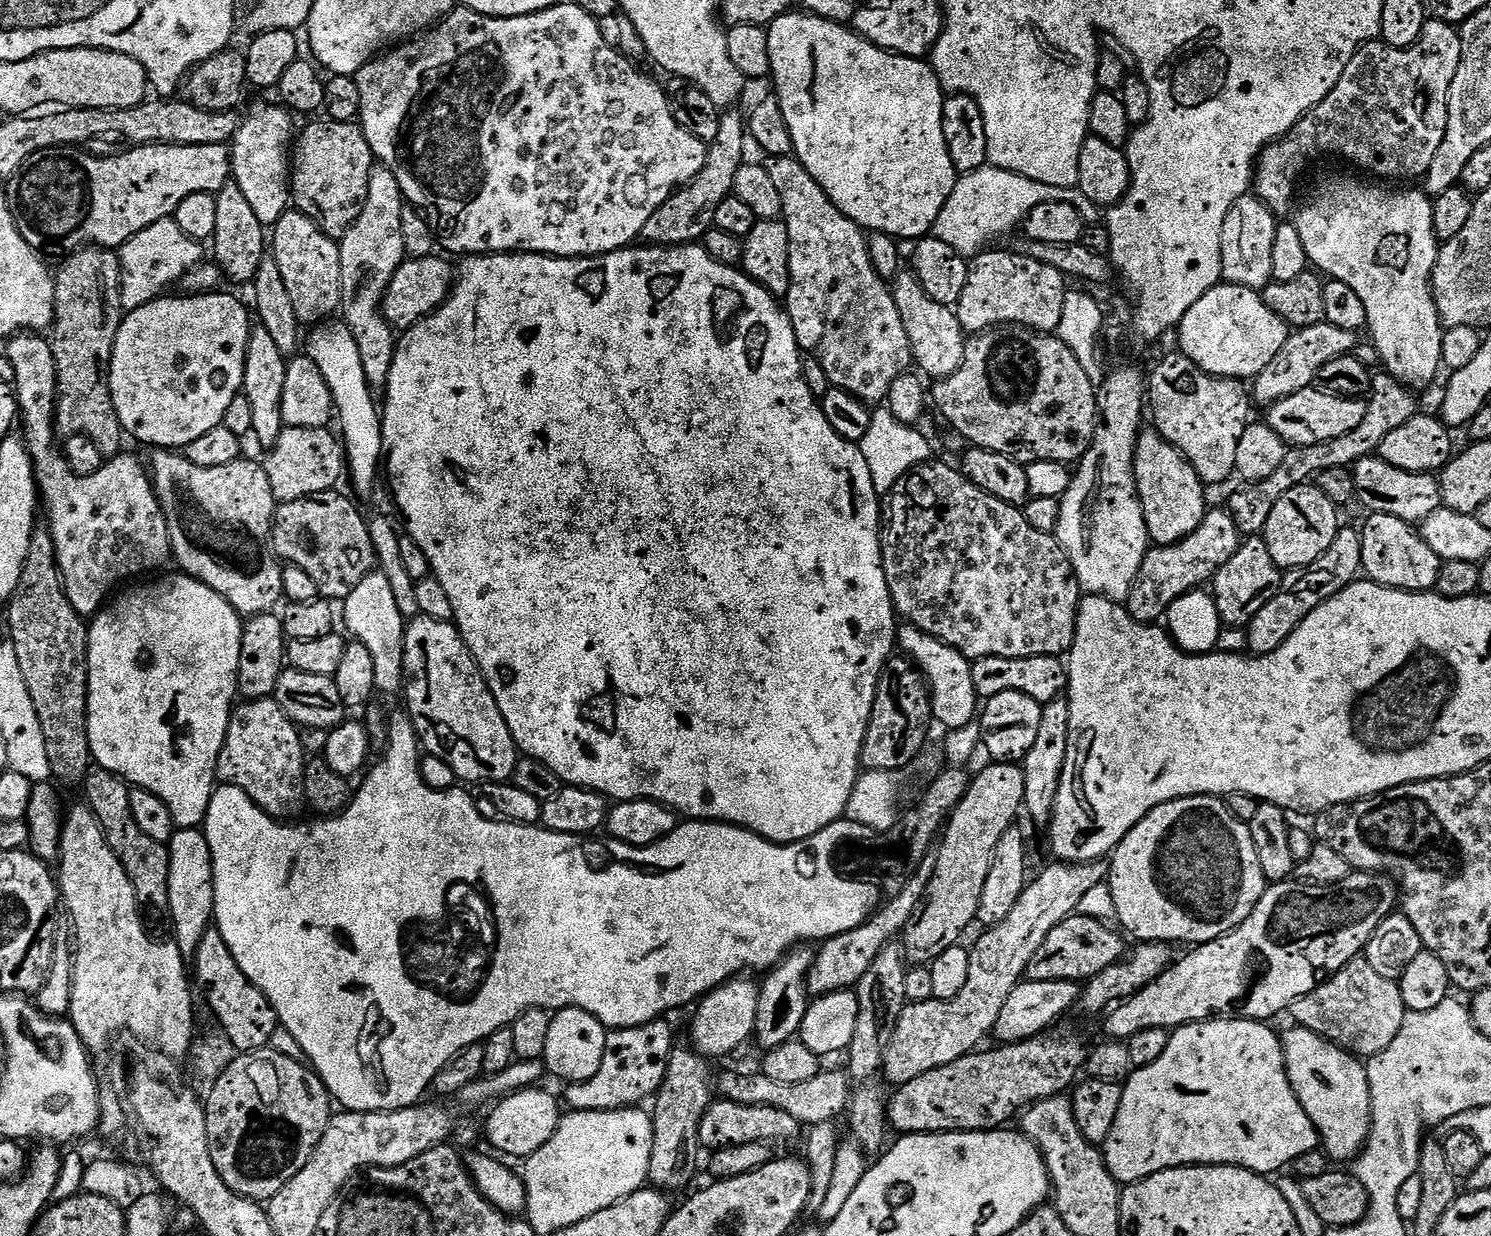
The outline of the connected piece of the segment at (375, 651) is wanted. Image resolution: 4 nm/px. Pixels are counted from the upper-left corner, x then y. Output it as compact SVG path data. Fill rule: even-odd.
M373 570L368 573L354 590L342 602L342 624L348 627L347 635L353 641L366 650L370 650L370 658L374 662L374 674L376 675L377 693L401 691L405 683L404 674L404 629L406 620L398 612L397 603L394 602L393 591L390 590L390 582L384 573Z

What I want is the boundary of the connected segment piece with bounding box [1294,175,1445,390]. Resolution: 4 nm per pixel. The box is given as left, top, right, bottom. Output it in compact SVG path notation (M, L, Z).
M1328 176L1312 192L1308 204L1300 208L1300 213L1294 217L1294 223L1298 230L1298 238L1302 238L1302 246L1306 246L1309 265L1317 273L1325 277L1346 282L1358 298L1362 298L1362 306L1366 306L1367 331L1372 331L1372 340L1376 343L1376 352L1380 355L1380 360L1384 363L1383 371L1387 375L1394 377L1401 384L1412 390L1420 390L1423 384L1428 384L1439 372L1442 372L1442 338L1445 329L1440 323L1440 315L1436 309L1436 303L1432 297L1432 271L1436 265L1436 253L1438 251L1438 241L1432 229L1432 200L1423 191L1415 192L1412 186L1388 186L1392 188L1379 188L1379 183L1369 182L1367 179L1356 176Z

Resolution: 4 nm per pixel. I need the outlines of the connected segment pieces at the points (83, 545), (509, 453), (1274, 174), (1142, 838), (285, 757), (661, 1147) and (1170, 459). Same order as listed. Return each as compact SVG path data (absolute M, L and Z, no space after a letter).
M17 334L7 341L8 360L12 363L10 380L16 393L18 420L22 428L24 424L22 439L28 448L36 475L38 500L42 505L43 515L44 512L48 515L46 531L52 537L56 569L60 572L64 594L77 615L91 618L105 607L106 601L121 587L119 584L123 580L132 580L143 572L152 572L164 559L169 559L168 527L164 514L160 511L160 503L152 488L149 473L134 457L121 454L105 459L104 464L94 474L73 474L61 445L56 445L56 363L51 343L42 337L40 334Z
M694 243L694 244L678 244L678 245L676 245L676 247L674 247L674 248L661 248L661 247L659 247L659 246L639 246L639 247L640 247L640 248L636 248L636 247L637 247L637 246L629 246L629 247L627 247L627 248L620 248L620 249L619 249L619 250L617 250L617 251L616 251L616 252L605 252L605 253L604 253L604 255L602 255L602 256L581 256L581 257L579 257L579 258L561 258L561 257L559 257L559 256L537 256L537 255L536 255L536 253L534 253L534 252L498 252L498 253L495 253L495 254L493 254L493 255L491 255L491 256L469 256L469 257L467 257L467 259L465 259L465 260L464 260L464 261L463 261L463 263L461 263L461 264L464 264L464 263L465 263L465 264L464 264L464 265L462 265L462 266L461 266L461 268L458 268L458 275L457 275L457 276L456 276L456 277L455 277L455 280L454 280L454 283L453 283L453 285L452 285L452 290L451 290L451 292L449 292L449 293L448 293L448 298L447 298L447 300L445 300L445 301L444 301L444 303L443 303L443 304L441 304L441 305L440 305L440 307L439 307L439 308L437 308L437 309L436 309L436 311L434 311L434 312L432 312L432 313L430 313L430 314L429 314L429 315L428 315L428 316L426 316L426 317L424 317L424 319L423 319L423 320L419 320L419 321L418 321L418 322L417 322L417 324L415 324L415 326L414 326L414 327L413 327L413 328L410 328L410 329L407 329L407 331L405 331L405 332L404 332L404 333L403 333L403 335L401 335L401 336L400 336L400 337L399 337L399 340L398 340L398 343L397 343L397 345L396 345L396 353L395 353L395 354L394 354L394 358L393 358L393 359L392 359L392 365L391 365L391 366L390 366L390 378L389 378L389 379L388 379L388 386L387 386L387 389L386 389L386 391L385 391L385 392L384 392L384 393L383 393L383 396L384 396L384 395L385 395L385 396L384 396L384 404L383 404L383 400L382 400L382 427L383 427L383 429L384 429L384 447L385 447L385 449L386 449L386 472L387 472L387 468L388 468L388 480L389 480L389 482L390 482L390 483L392 483L392 496L393 496L393 498L394 498L394 499L396 499L396 504L397 504L397 506L398 506L398 507L400 507L400 512L401 512L401 514L402 514L402 515L404 515L404 524L405 524L405 526L406 526L406 527L408 527L408 528L405 528L405 529L406 529L406 532L407 532L407 535L409 535L409 536L411 536L411 537L412 537L412 540L413 540L413 541L414 541L414 542L418 542L418 546L419 546L419 547L420 547L420 549L421 549L421 550L422 550L422 554L426 554L426 558L427 558L427 559L428 559L428 567L429 567L429 569L430 569L430 572L431 572L431 575L432 575L432 576L433 576L433 577L434 577L434 578L435 578L435 580L437 580L437 581L438 581L438 583L440 583L440 585L441 585L441 586L442 586L442 590L446 590L446 598L448 598L448 599L449 599L449 600L450 600L450 606L451 606L451 607L452 607L452 620L453 620L453 621L454 621L454 623L455 623L455 626L456 626L456 629L457 629L457 630L459 630L459 632L460 632L460 637L462 637L462 639L463 639L463 640L464 640L464 645L466 645L466 646L467 646L467 648L469 648L469 650L471 650L471 652L472 652L472 657L474 657L474 659L475 659L475 660L476 660L476 667L477 667L477 668L479 668L479 669L480 669L480 672L481 672L481 673L482 673L482 674L483 674L483 676L484 676L484 680L485 680L485 681L486 681L486 682L487 682L487 684L488 684L488 689L489 689L489 690L490 690L490 694L491 694L491 695L492 695L492 697L494 697L494 698L495 698L495 699L496 699L496 705L497 705L497 706L498 706L498 710L499 710L499 711L500 711L500 713L501 713L501 714L502 714L502 718L503 718L503 719L504 719L504 721L505 721L505 722L506 722L506 726L507 726L507 727L508 727L508 729L509 729L509 730L510 730L510 734L511 734L511 735L512 735L512 737L513 737L513 738L514 738L514 742L515 742L515 743L516 743L516 746L517 746L517 749L519 749L519 751L520 751L520 752L521 752L521 753L523 753L523 755L524 755L524 756L525 756L525 757L528 757L528 758L531 758L531 759L534 759L534 760L536 760L536 761L537 761L537 762L538 762L538 763L540 763L540 764L544 764L544 765L546 765L546 766L547 766L547 768L549 768L549 770L550 770L550 771L552 771L552 773L553 773L553 774L555 774L555 775L556 775L556 777L558 777L558 779L559 779L559 780L561 780L561 782L563 782L563 783L564 783L564 784L565 784L565 785L568 785L568 786L571 786L571 787L573 787L573 788L586 788L586 789L588 789L588 791L590 791L590 792L599 792L599 793L600 793L600 795L601 795L601 796L603 796L603 797L605 797L605 798L607 798L607 799L608 799L608 800L609 800L609 801L612 801L612 802L619 802L619 801L622 801L622 800L652 800L652 801L654 801L654 803L655 803L655 804L665 804L665 805L666 805L666 807L667 807L667 808L671 808L671 809L672 809L672 811L673 811L673 812L675 812L675 813L677 813L677 814L679 814L679 815L680 815L680 816L681 816L681 817L684 817L684 818L687 818L687 819L688 819L688 820L703 820L703 821L705 821L705 822L719 822L719 823L722 823L722 824L734 824L734 825L736 825L736 827L738 827L738 828L746 828L746 829L748 829L748 831L750 831L750 832L755 832L755 833L756 833L756 835L757 835L757 836L761 836L761 837L762 837L762 839L764 839L764 840L770 840L770 841L772 841L772 843L773 843L773 844L782 844L782 845L785 845L785 844L796 844L796 843L798 843L798 842L799 842L799 841L800 841L800 840L805 840L805 839L806 839L806 838L810 838L810 837L811 837L811 836L813 836L813 835L814 835L814 834L818 834L818 830L822 830L822 829L823 829L823 828L829 828L829 827L830 827L830 826L831 826L831 824L834 824L834 823L836 823L836 821L837 821L837 820L839 820L839 819L841 819L841 817L843 817L843 816L844 816L844 815L845 815L845 812L846 812L846 810L847 810L847 802L848 802L848 799L849 799L849 798L850 798L850 797L851 797L851 796L852 796L852 795L853 795L853 794L854 794L854 793L855 793L855 792L856 792L856 791L857 791L857 789L856 789L856 779L858 779L858 778L859 778L859 776L860 776L860 774L862 774L862 767L861 767L861 760L860 760L860 755L861 755L861 754L862 754L862 750L863 750L863 742L864 742L864 739L865 739L865 738L866 738L866 730L867 730L867 729L868 729L868 723L869 723L869 722L870 722L870 714L871 714L871 713L872 713L872 707L873 707L873 706L874 706L874 698L875 698L875 697L876 697L876 687L877 687L877 686L878 686L878 682L879 682L879 681L880 681L880 671L881 671L881 670L883 670L883 668L884 668L884 663L885 663L885 662L887 662L887 661L888 661L888 660L889 660L889 659L890 659L890 657L891 657L891 656L892 656L892 655L893 655L893 652L894 652L894 649L895 649L895 648L896 648L896 647L897 647L897 644L898 644L898 623L897 623L897 624L896 624L896 620L897 620L897 621L898 621L898 613L897 613L897 611L896 611L896 609L895 609L895 608L893 608L893 607L892 607L892 599L891 599L891 598L890 598L890 590L889 590L889 589L888 589L888 587L887 587L887 586L886 586L886 574L885 574L885 573L884 573L884 559L883 559L883 558L882 558L882 554L881 554L881 553L880 553L880 542L881 542L881 539L882 539L882 500L881 500L881 497L880 497L880 496L879 496L879 495L878 495L878 493L877 493L877 492L876 492L876 490L875 490L875 486L874 486L874 484L873 484L873 482L872 482L872 480L871 480L871 474L870 474L870 468L868 468L868 466L867 466L867 462L866 462L866 460L865 460L865 458L864 458L864 457L863 457L863 454L862 454L862 452L861 452L861 449L860 449L860 448L859 448L859 447L857 447L857 445L856 445L856 444L855 444L855 443L848 443L848 441L847 441L847 440L843 440L843 438L841 438L841 437L840 437L840 436L838 436L838 435L836 435L836 434L835 434L835 432L834 432L834 431L833 431L833 429L832 429L832 428L831 428L831 426L830 426L830 424L829 424L829 422L828 422L828 421L827 421L827 418L826 418L826 416L825 416L825 415L824 415L824 414L823 414L823 410L822 410L822 408L821 408L821 405L820 405L820 404L819 404L819 403L818 403L818 400L817 400L817 397L816 397L816 398L814 398L814 397L812 397L812 392L811 392L811 390L810 390L810 389L808 389L808 384L807 384L807 382L806 382L806 381L804 381L804 368L803 368L803 366L802 366L802 365L800 365L800 359L802 359L802 353L801 353L801 351L800 351L800 348L799 348L799 346L797 346L797 345L796 345L796 335L795 335L795 334L794 334L794 330L793 330L793 329L792 329L792 323L791 323L791 322L790 322L790 318L789 318L789 317L788 317L788 313L787 313L787 311L785 311L785 309L784 309L784 308L783 308L783 307L781 307L781 305L780 305L780 308L779 308L779 306L778 306L778 305L776 305L776 304L779 304L779 303L778 303L778 300L777 300L777 297L775 297L775 296L772 296L772 295L771 295L771 294L769 294L769 293L768 293L768 291L767 291L767 290L765 290L765 289L764 289L764 288L763 288L763 287L761 287L761 285L760 285L760 284L758 284L758 283L756 283L756 281L754 281L754 280L752 280L752 279L751 279L751 278L750 278L750 277L748 277L748 276L745 276L745 275L744 275L744 273L743 273L743 271L740 271L740 270L737 270L737 269L736 269L736 268L727 268L727 267L726 267L726 266L722 266L722 265L721 265L721 264L719 264L719 263L718 263L718 262L714 262L714 260L713 260L713 259L712 259L712 258L710 258L710 254L706 254L706 252L705 252L705 250L704 250L704 248L703 248L703 247L702 247L702 246L701 246L701 245L700 245L700 244L699 244L699 243Z
M1429 19L1427 23L1424 25L1424 29L1422 30L1422 34L1418 38L1418 42L1414 42L1412 45L1409 46L1409 48L1392 48L1386 43L1383 42L1369 42L1366 44L1361 44L1359 48L1356 49L1356 53L1353 54L1353 56L1350 58L1350 62L1346 66L1346 70L1342 70L1342 78L1338 78L1338 86L1334 90L1330 90L1330 94L1326 94L1326 98L1322 98L1322 102L1318 102L1318 106L1314 106L1314 110L1310 110L1308 113L1306 113L1300 121L1295 124L1295 126L1288 131L1286 135L1282 137L1281 140L1273 140L1272 143L1267 144L1265 146L1264 151L1260 154L1260 159L1256 161L1254 165L1254 192L1259 199L1264 201L1264 205L1269 208L1271 212L1277 213L1277 214L1283 214L1284 211L1287 210L1288 207L1292 204L1292 195L1296 192L1296 179L1299 178L1300 175L1303 174L1304 171L1308 168L1308 160L1316 160L1319 158L1319 156L1324 156L1329 152L1332 156L1341 156L1344 160L1349 160L1350 163L1353 164L1356 169L1359 170L1361 173L1367 174L1369 177L1372 178L1380 178L1376 176L1389 176L1389 181L1392 182L1412 182L1412 179L1415 178L1422 178L1425 176L1426 173L1430 170L1430 162L1434 162L1434 154L1438 154L1438 146L1442 146L1442 142L1444 141L1444 135L1446 134L1446 122L1448 121L1448 99L1450 98L1450 86L1454 82L1454 74L1458 74L1458 62L1460 61L1460 55L1462 54L1462 46L1460 45L1460 34L1459 31L1453 25L1444 23L1443 20L1433 20Z
M1187 796L1186 798L1171 800L1154 810L1150 810L1150 814L1146 814L1146 818L1142 818L1142 822L1135 824L1130 830L1130 834L1126 834L1126 838L1122 838L1122 842L1116 848L1115 852L1111 853L1106 883L1108 889L1114 894L1116 920L1118 924L1121 924L1119 927L1129 937L1131 937L1130 935L1137 936L1135 939L1140 942L1161 940L1163 944L1171 944L1173 946L1179 946L1179 944L1195 946L1216 940L1219 936L1228 935L1229 932L1234 931L1252 913L1254 906L1262 898L1266 887L1262 862L1258 858L1258 850L1254 846L1251 827L1242 822L1238 822L1238 818L1231 816L1228 812L1227 803L1223 799L1215 796Z
M275 699L250 700L240 705L233 711L224 745L216 763L217 777L224 784L233 784L235 788L243 790L256 805L268 816L280 822L288 822L300 811L305 811L304 798L304 765L306 757L300 742L301 729L289 720L286 713L276 704Z
M673 1047L665 1078L654 1096L656 1105L650 1108L654 1146L650 1150L647 1183L665 1194L682 1191L692 1176L692 1151L698 1148L700 1123L714 1100L714 1072L708 1067L709 1061L691 1047Z
M1155 430L1141 431L1132 463L1136 492L1146 518L1148 539L1153 545L1173 544L1198 530L1204 520L1206 486L1180 452Z

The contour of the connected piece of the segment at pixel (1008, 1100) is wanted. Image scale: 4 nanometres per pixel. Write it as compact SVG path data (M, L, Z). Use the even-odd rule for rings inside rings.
M1041 1034L1035 1036L1033 1040L1024 1040L1021 1044L1002 1044L992 1046L989 1052L977 1050L969 1052L967 1056L958 1058L958 1062L950 1062L950 1066L938 1066L938 1070L929 1070L922 1074L922 1078L914 1078L914 1082L906 1082L895 1089L896 1097L889 1099L886 1104L886 1120L896 1134L915 1134L917 1132L990 1132L1000 1130L1005 1127L1007 1120L1015 1121L1025 1110L1037 1104L1040 1100L1045 1100L1051 1096L1058 1096L1067 1093L1069 1089L1077 1083L1081 1075L1086 1059L1086 1048L1083 1048L1072 1036L1048 1036L1052 1034Z

